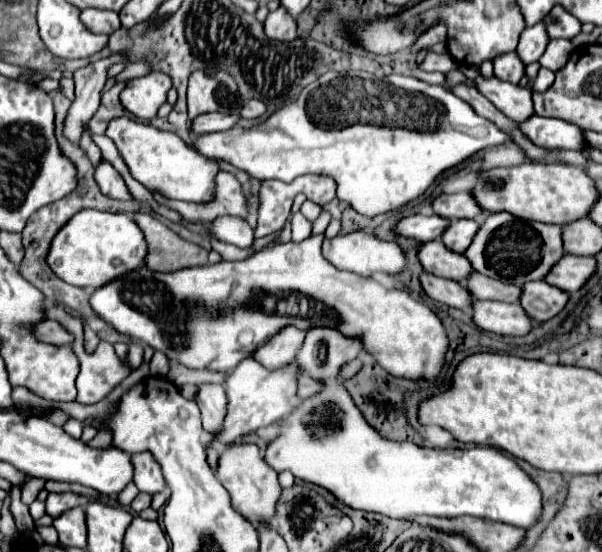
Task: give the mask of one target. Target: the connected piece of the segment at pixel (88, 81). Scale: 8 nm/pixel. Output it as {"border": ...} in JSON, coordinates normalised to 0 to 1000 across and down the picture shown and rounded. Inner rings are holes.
{"border":[[[183,101],[123,130],[126,178],[116,188],[116,199],[106,217],[106,246],[113,250],[113,257],[120,261],[133,257],[140,243],[140,228],[146,228],[150,214],[159,207],[166,192],[166,167],[176,149],[176,127],[179,120],[199,109],[203,109],[199,101]]]}

